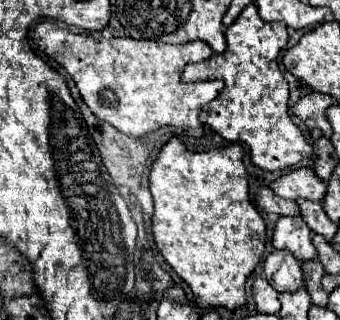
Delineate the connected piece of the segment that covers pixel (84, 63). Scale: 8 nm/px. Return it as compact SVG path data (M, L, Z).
M43 20L36 24L33 42L39 50L45 52L49 58L53 58L57 64L65 68L65 72L73 78L83 102L89 106L89 110L115 126L119 132L127 136L143 136L149 134L161 126L175 126L183 130L197 130L201 128L199 122L199 112L201 108L211 102L221 90L223 82L221 80L209 80L185 83L181 80L181 72L189 62L201 62L213 54L213 50L201 42L189 42L189 44L161 44L155 40L131 40L131 38L111 38L111 40L93 40L91 36L71 32L63 24L53 22L53 20Z

